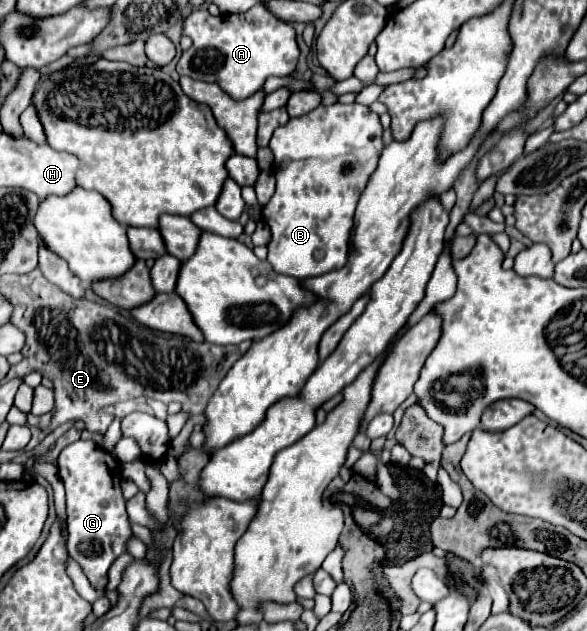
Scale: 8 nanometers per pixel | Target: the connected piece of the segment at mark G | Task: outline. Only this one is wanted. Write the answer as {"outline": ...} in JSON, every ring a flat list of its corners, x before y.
{"outline":[[79,439,65,447,59,455,57,473,67,491,67,525,69,555,81,565,89,583,97,591,105,591,107,571,111,563,125,553,125,541,131,537,125,497,121,493,121,465,91,439]]}

